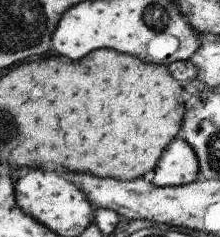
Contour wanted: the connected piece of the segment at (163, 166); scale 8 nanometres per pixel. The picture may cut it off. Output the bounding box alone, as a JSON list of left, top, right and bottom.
[154,139,201,187]

